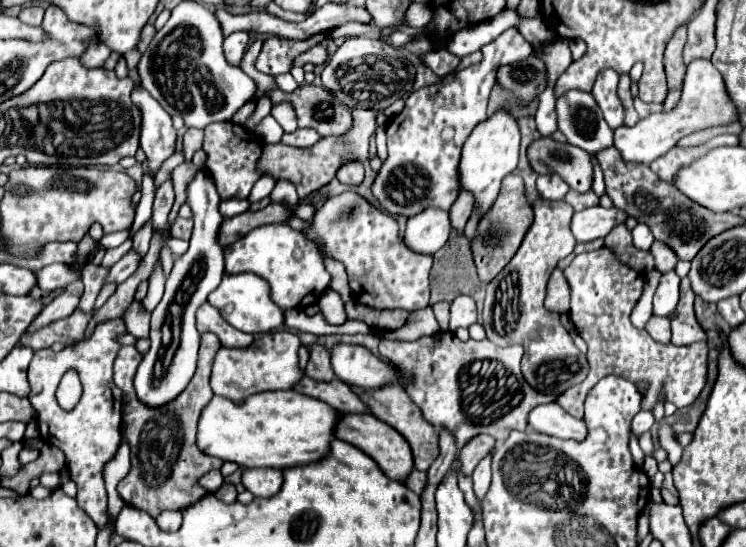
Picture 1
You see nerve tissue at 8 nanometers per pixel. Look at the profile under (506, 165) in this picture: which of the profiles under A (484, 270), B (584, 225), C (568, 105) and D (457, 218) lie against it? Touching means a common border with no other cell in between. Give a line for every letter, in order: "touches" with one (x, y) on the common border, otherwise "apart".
A: touches (497, 195)
B: apart
C: apart
D: touches (470, 196)

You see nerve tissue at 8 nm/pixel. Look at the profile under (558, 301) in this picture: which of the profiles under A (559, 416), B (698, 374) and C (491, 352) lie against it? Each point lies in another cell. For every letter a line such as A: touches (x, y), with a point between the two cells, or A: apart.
A: apart
B: touches (569, 293)
C: apart

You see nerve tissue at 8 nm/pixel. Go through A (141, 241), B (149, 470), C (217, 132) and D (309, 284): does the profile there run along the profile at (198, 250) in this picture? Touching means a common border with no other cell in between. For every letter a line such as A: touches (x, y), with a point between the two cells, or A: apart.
A: apart
B: touches (179, 394)
C: touches (212, 183)
D: touches (223, 260)

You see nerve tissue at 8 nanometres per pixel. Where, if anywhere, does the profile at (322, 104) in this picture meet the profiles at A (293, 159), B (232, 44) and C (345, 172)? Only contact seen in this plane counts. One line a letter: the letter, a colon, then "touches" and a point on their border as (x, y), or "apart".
A: touches (344, 133)
B: touches (244, 53)
C: apart

